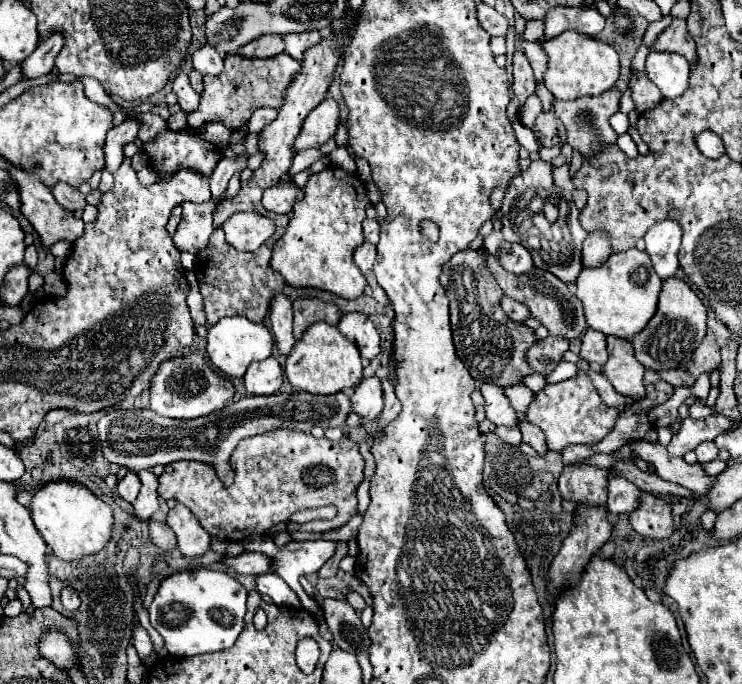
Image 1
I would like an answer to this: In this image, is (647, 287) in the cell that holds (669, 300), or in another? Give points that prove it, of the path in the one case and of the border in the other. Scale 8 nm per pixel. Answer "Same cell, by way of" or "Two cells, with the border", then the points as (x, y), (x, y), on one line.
Two cells, with the border (629, 339), (639, 334), (654, 317), (663, 281)

